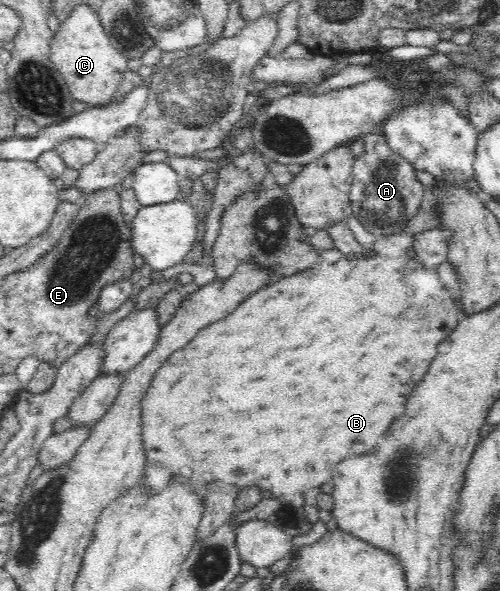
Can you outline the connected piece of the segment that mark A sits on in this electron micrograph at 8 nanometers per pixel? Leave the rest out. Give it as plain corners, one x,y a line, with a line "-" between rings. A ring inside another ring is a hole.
378,130
366,133
363,138
365,150
355,159
352,168
351,216
376,237
389,237
400,233
420,211
426,186
417,179
413,166
388,148
385,136

